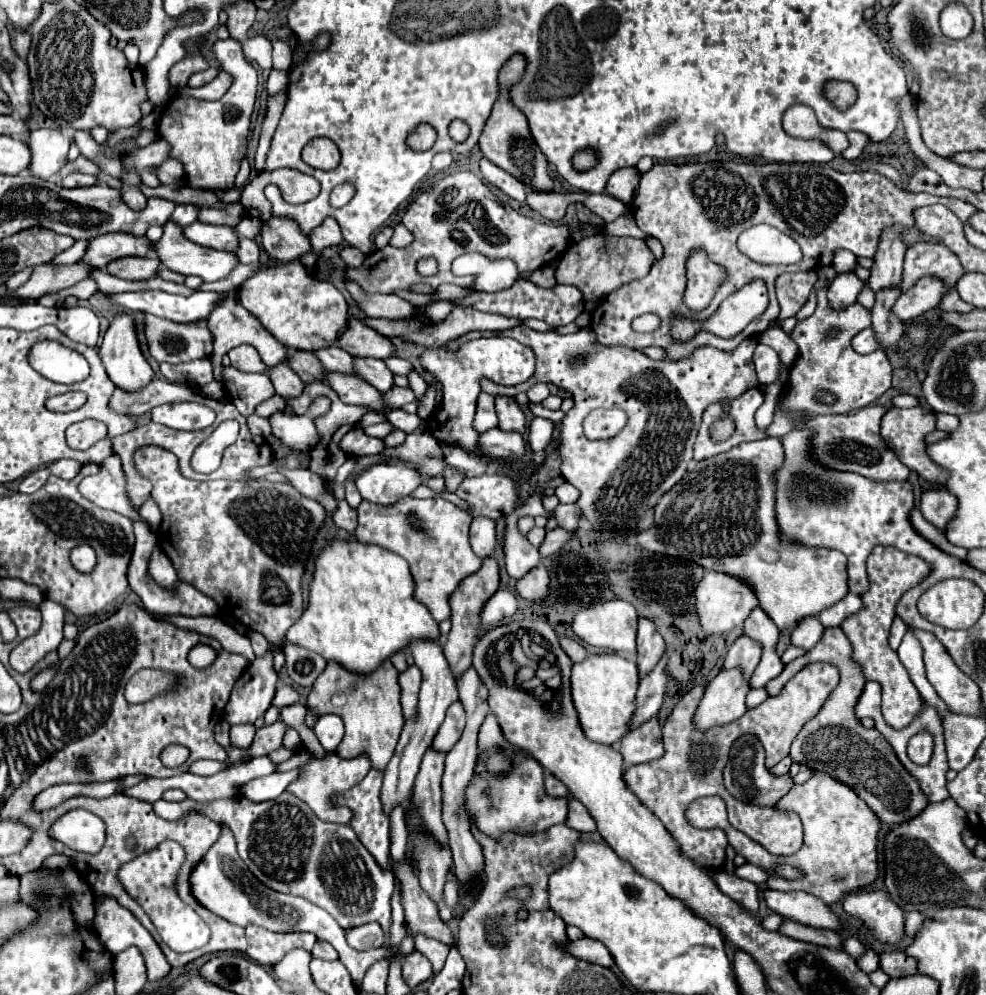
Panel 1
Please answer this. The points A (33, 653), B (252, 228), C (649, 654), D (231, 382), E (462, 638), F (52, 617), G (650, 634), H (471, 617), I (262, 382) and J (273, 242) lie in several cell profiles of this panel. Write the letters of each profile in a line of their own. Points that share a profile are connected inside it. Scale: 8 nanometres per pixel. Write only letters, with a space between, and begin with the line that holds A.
A F
B
C G
D I
E H
J

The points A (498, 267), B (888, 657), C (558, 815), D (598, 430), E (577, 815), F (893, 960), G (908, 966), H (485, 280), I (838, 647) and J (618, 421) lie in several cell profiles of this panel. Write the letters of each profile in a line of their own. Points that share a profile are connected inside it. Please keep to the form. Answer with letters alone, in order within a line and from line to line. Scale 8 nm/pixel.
A H
B
C
D J
E
F G
I

